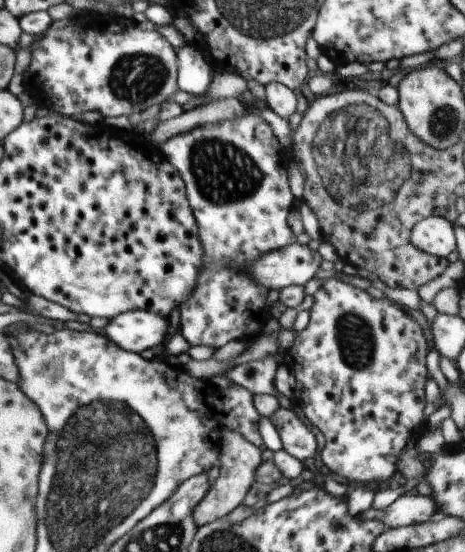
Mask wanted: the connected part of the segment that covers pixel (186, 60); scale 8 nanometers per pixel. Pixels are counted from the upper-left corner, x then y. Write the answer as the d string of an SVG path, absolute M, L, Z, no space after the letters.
M186 43L177 53L177 88L188 95L203 96L208 93L216 70L212 70L209 62L199 46Z

